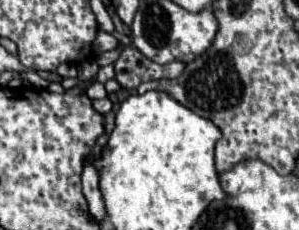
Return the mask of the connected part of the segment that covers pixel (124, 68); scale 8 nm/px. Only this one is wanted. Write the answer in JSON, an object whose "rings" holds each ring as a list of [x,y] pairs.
{"rings":[[[126,47],[120,53],[114,67],[116,67],[116,81],[124,89],[136,89],[140,83],[152,79],[176,79],[186,69],[182,61],[172,61],[166,65],[154,63],[152,59],[146,59],[136,47]]]}

